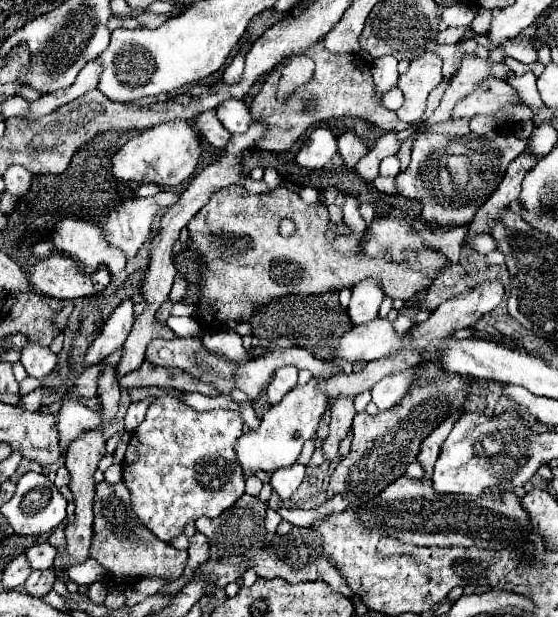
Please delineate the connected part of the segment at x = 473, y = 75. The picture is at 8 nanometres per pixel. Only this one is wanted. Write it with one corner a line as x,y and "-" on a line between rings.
502,48
492,50
492,54
490,54
488,60
484,60
484,58
466,58
466,60
462,62
458,74
454,76
450,88
446,90
440,106
434,110
434,114
432,114
428,120
420,122
418,126
420,126
420,128
428,128
428,126
432,126
432,124
436,124
436,122
450,120
450,114
452,114
454,104
456,104
462,96
470,94
470,90
476,88
476,82
482,82
482,78
486,78
486,76
492,74
492,72
490,72
490,64
492,64
492,62
502,62
504,58
506,58
506,52
504,52

